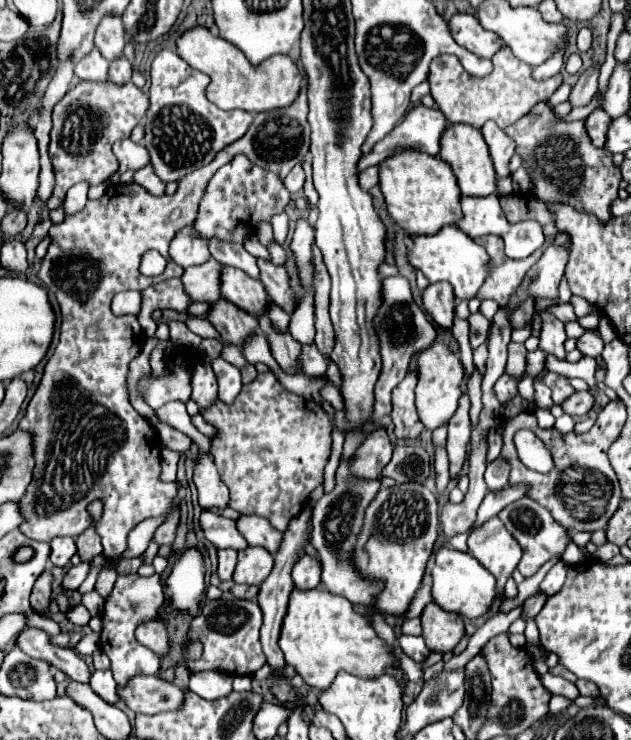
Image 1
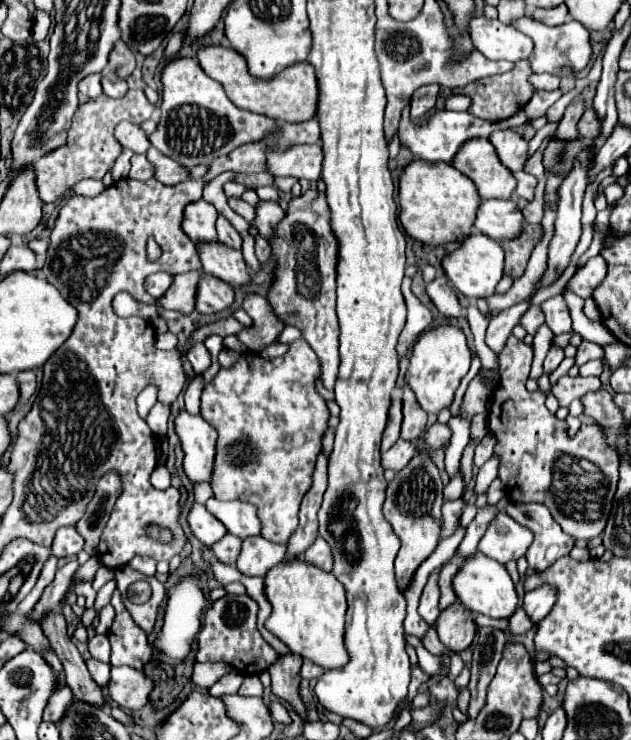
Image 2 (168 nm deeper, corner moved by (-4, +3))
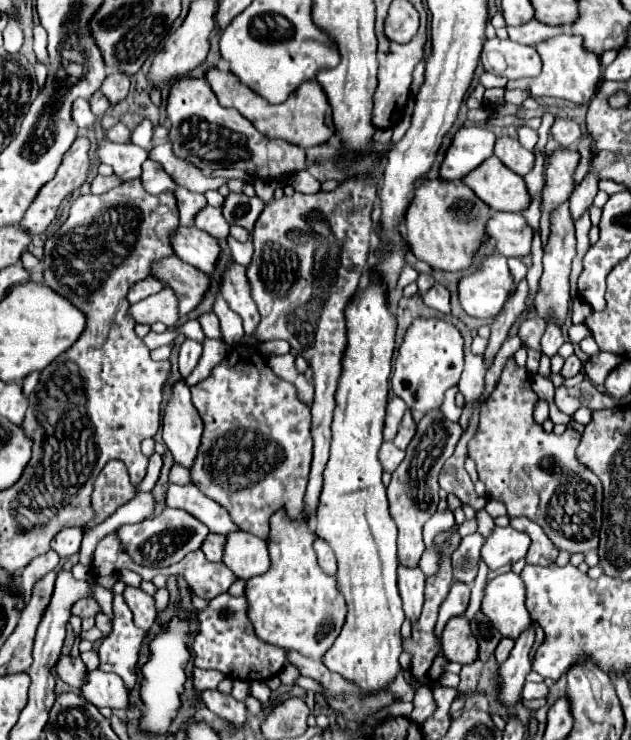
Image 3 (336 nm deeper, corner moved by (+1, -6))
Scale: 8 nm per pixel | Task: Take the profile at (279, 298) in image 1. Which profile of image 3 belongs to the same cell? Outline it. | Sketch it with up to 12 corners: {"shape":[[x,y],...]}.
{"shape":[[229,236],[235,262],[247,266],[253,256],[253,242],[237,242]]}

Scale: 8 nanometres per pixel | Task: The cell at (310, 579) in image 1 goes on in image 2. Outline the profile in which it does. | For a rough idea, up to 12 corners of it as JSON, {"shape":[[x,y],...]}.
{"shape":[[322,537],[306,549],[304,559],[332,571],[330,545]]}

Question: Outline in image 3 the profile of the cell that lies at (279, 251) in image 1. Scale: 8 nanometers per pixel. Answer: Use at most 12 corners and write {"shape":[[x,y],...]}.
{"shape":[[231,192],[223,204],[229,224],[251,232],[265,202]]}

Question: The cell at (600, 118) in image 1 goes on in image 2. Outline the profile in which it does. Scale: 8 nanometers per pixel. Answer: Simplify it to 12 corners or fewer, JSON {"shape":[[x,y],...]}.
{"shape":[[592,109],[584,111],[578,121],[582,139],[596,137],[600,121]]}

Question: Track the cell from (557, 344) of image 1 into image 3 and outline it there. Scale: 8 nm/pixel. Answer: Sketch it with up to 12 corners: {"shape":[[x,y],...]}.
{"shape":[[565,202],[551,214],[537,316],[569,316],[575,228]]}

